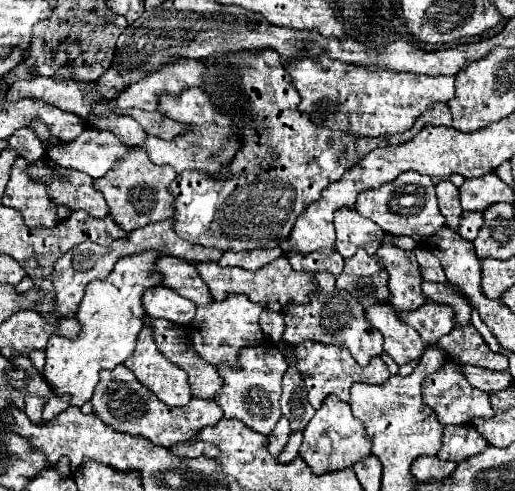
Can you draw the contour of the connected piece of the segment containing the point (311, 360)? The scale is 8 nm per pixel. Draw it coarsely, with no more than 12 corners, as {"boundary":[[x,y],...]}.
{"boundary":[[316,341],[296,345],[308,401],[328,395],[350,401],[356,381],[384,383],[386,363],[358,365],[344,347]]}

